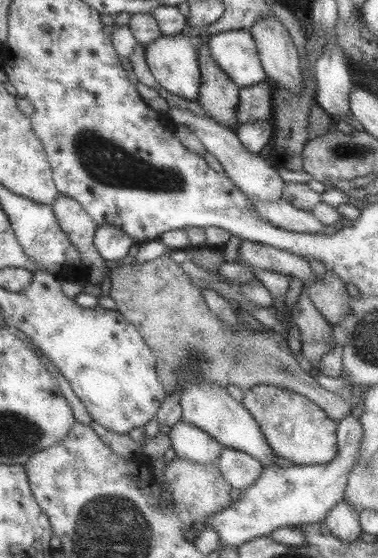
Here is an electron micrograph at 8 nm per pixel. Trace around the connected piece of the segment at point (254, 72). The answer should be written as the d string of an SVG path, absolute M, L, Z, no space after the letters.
M232 29L209 38L210 56L239 87L261 83L268 78L250 30Z

